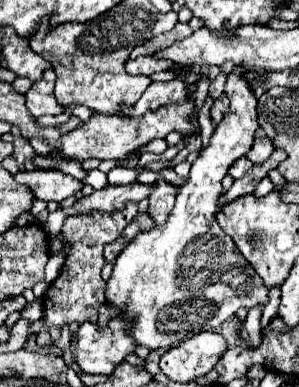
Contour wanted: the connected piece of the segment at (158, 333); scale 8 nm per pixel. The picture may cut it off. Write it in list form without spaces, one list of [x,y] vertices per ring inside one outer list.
[[[236,66],[234,72],[228,74],[224,92],[230,100],[230,110],[216,126],[208,146],[200,150],[200,156],[194,160],[186,184],[178,190],[176,206],[168,220],[162,226],[140,232],[114,262],[106,300],[120,306],[122,314],[134,318],[130,334],[138,346],[154,350],[170,348],[202,330],[212,330],[234,316],[238,308],[268,304],[268,286],[214,220],[222,194],[222,180],[228,168],[250,150],[258,128],[256,98],[242,80],[242,66]]]

